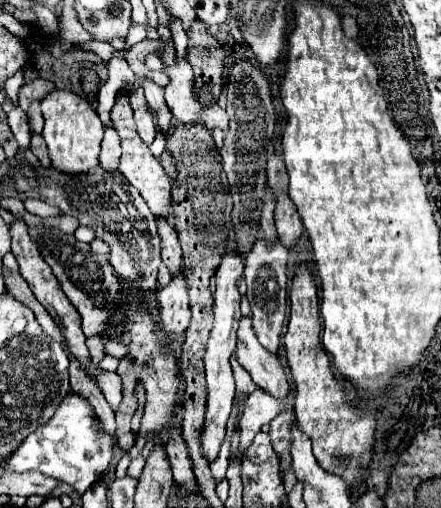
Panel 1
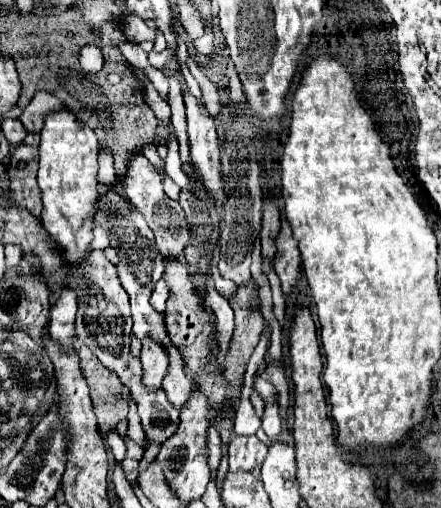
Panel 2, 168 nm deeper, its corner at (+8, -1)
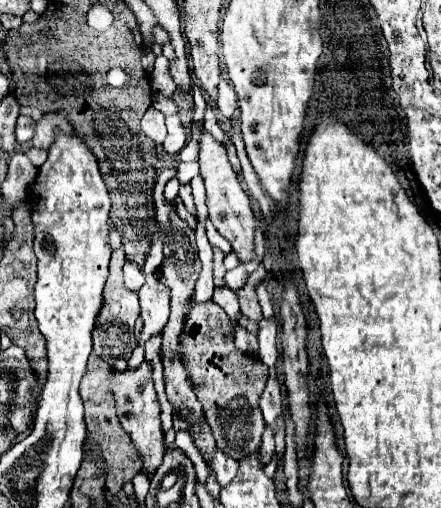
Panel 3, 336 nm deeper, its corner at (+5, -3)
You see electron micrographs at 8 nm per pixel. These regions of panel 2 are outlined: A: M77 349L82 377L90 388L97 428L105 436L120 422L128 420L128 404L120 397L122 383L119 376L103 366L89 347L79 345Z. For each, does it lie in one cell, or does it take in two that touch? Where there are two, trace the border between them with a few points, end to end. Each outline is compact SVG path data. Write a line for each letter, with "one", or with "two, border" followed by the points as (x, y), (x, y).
A: one

